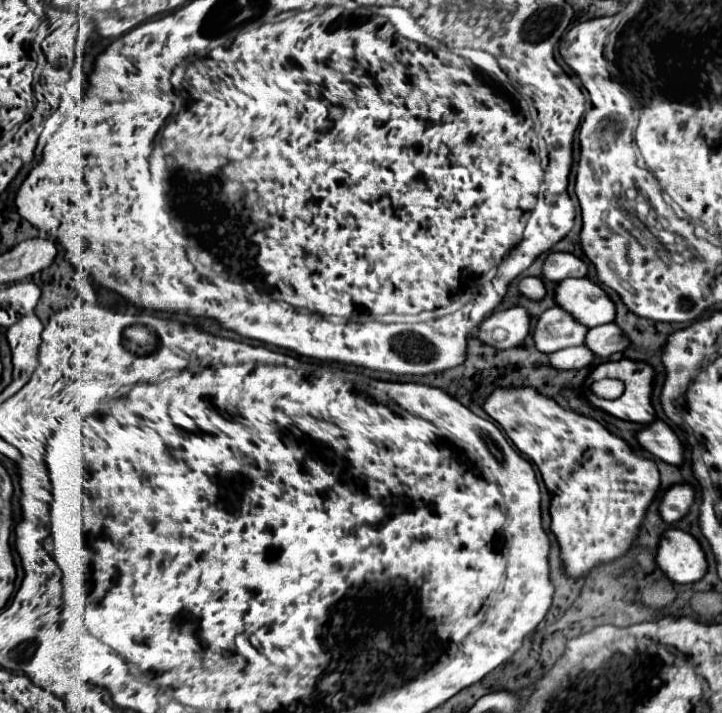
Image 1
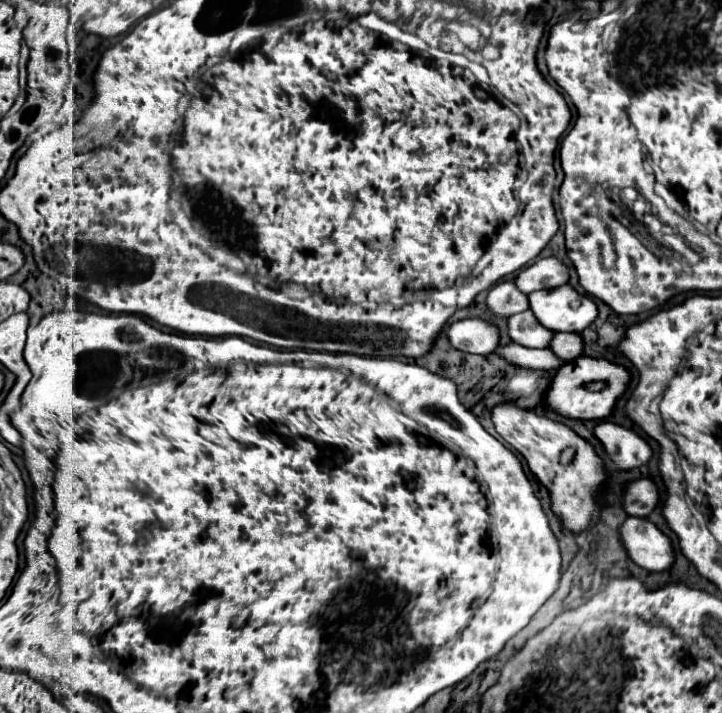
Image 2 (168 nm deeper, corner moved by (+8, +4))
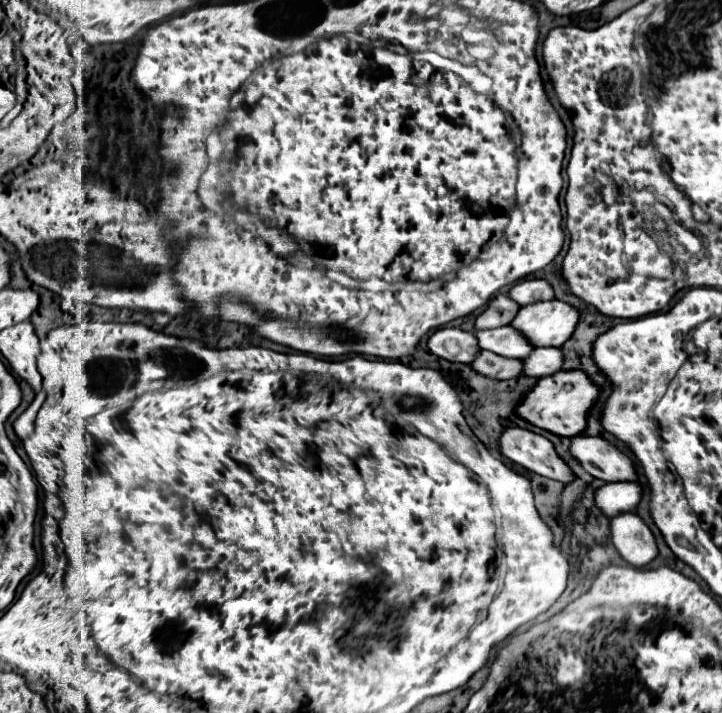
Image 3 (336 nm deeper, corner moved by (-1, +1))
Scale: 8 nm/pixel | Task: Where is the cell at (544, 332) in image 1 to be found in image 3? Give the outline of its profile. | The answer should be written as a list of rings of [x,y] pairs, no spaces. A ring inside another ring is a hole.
[[[508,326],[494,328],[494,330],[478,330],[478,332],[474,332],[474,336],[476,336],[478,346],[482,350],[494,352],[494,354],[504,356],[504,358],[524,358],[532,350]]]

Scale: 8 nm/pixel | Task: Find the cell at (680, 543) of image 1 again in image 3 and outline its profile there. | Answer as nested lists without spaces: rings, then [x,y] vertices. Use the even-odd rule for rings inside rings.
[[[618,514],[610,518],[610,536],[612,544],[632,566],[646,566],[652,558],[658,556],[656,540],[644,520],[636,514]]]

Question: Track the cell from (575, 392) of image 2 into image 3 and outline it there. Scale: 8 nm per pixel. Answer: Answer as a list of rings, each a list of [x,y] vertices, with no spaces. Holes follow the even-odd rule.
[[[560,370],[552,376],[540,378],[536,382],[536,386],[516,406],[516,416],[530,422],[532,426],[552,432],[556,436],[572,438],[586,428],[586,414],[588,414],[588,408],[594,404],[596,396],[598,396],[598,388],[588,380],[588,376],[584,372],[580,372],[580,370],[562,372]],[[566,384],[572,384],[572,388],[564,390]]]

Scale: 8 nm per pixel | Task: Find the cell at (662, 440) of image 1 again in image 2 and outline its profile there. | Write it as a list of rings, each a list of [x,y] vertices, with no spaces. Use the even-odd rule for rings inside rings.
[[[603,421],[595,427],[595,435],[607,451],[607,465],[613,469],[633,469],[653,457],[647,437],[623,425]]]

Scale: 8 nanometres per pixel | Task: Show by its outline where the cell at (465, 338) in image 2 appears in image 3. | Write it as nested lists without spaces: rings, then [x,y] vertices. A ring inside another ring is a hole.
[[[440,328],[428,338],[428,350],[444,358],[448,362],[462,362],[468,364],[472,358],[480,354],[480,348],[476,348],[476,338],[470,332],[464,332],[460,328]]]

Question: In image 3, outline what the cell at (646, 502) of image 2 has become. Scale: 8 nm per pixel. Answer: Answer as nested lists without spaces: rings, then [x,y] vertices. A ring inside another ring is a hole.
[[[614,482],[604,484],[594,492],[594,504],[596,508],[612,518],[624,512],[632,512],[642,496],[642,488],[636,482]]]

